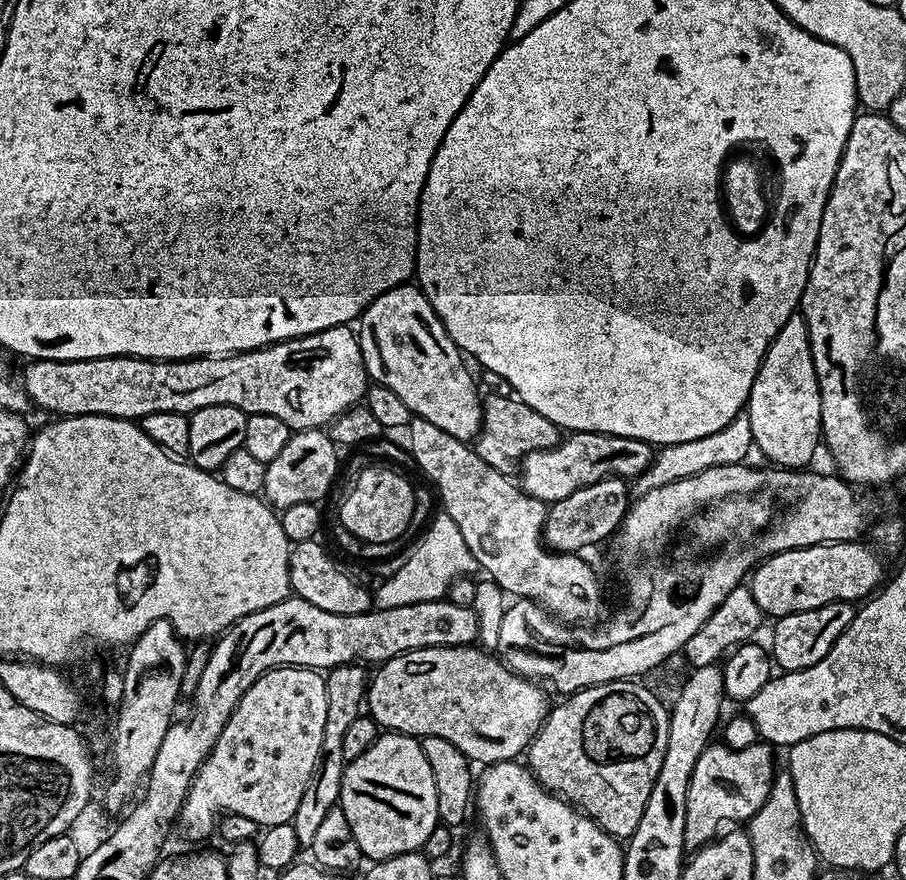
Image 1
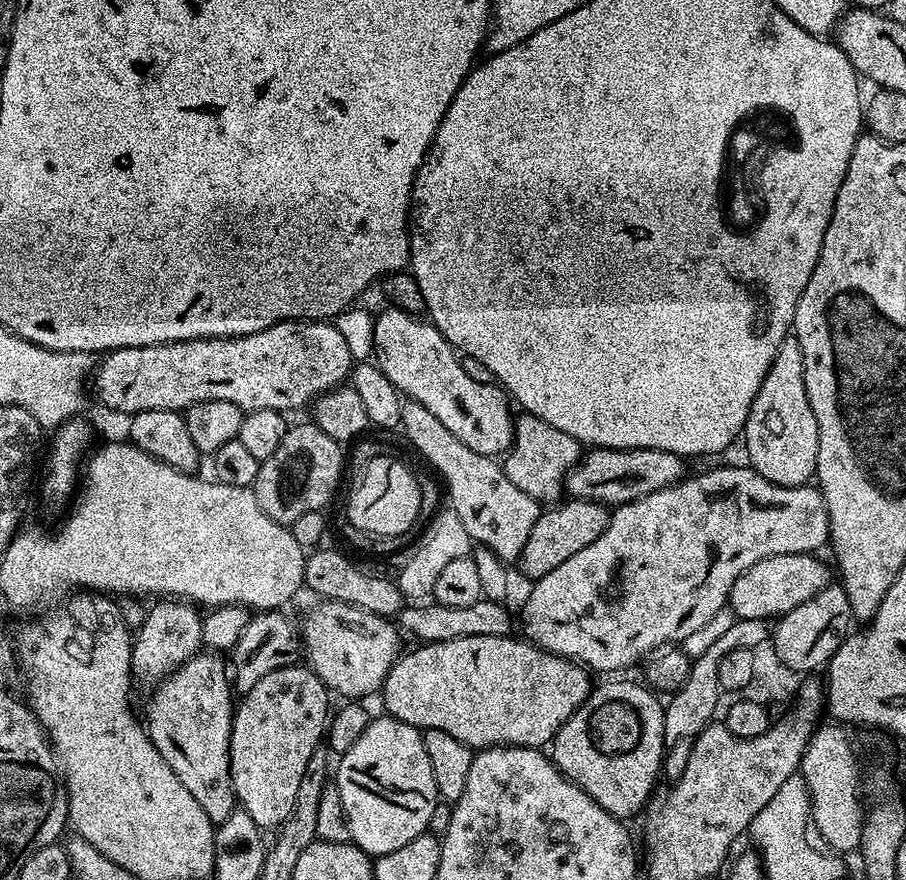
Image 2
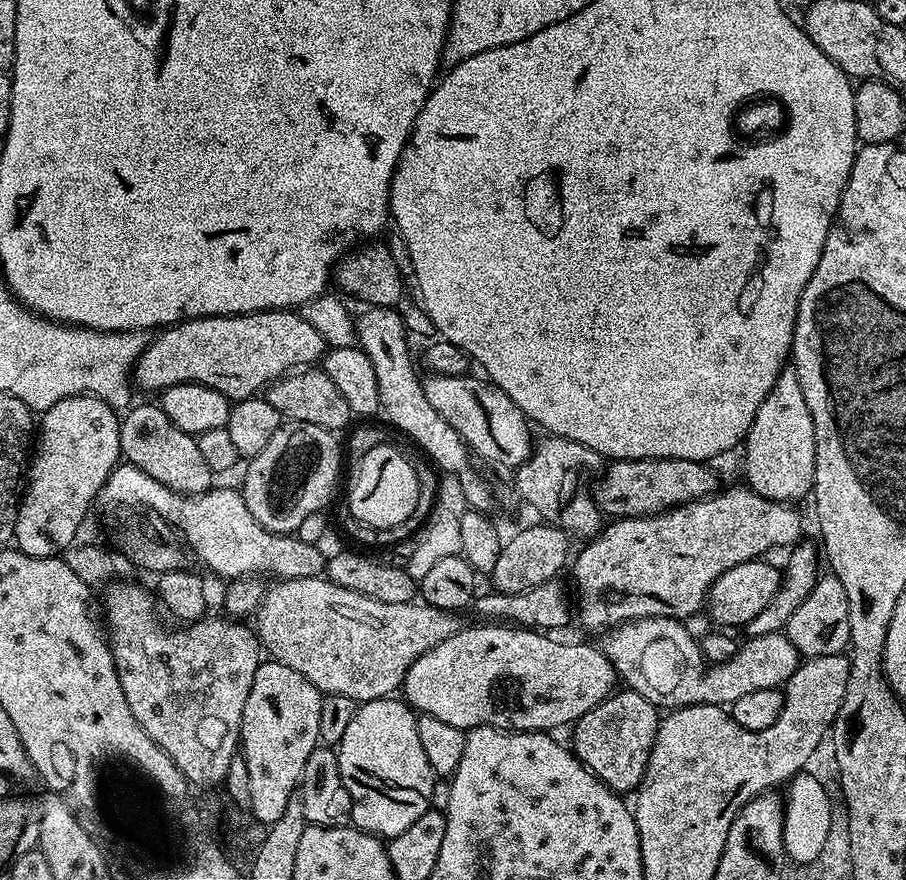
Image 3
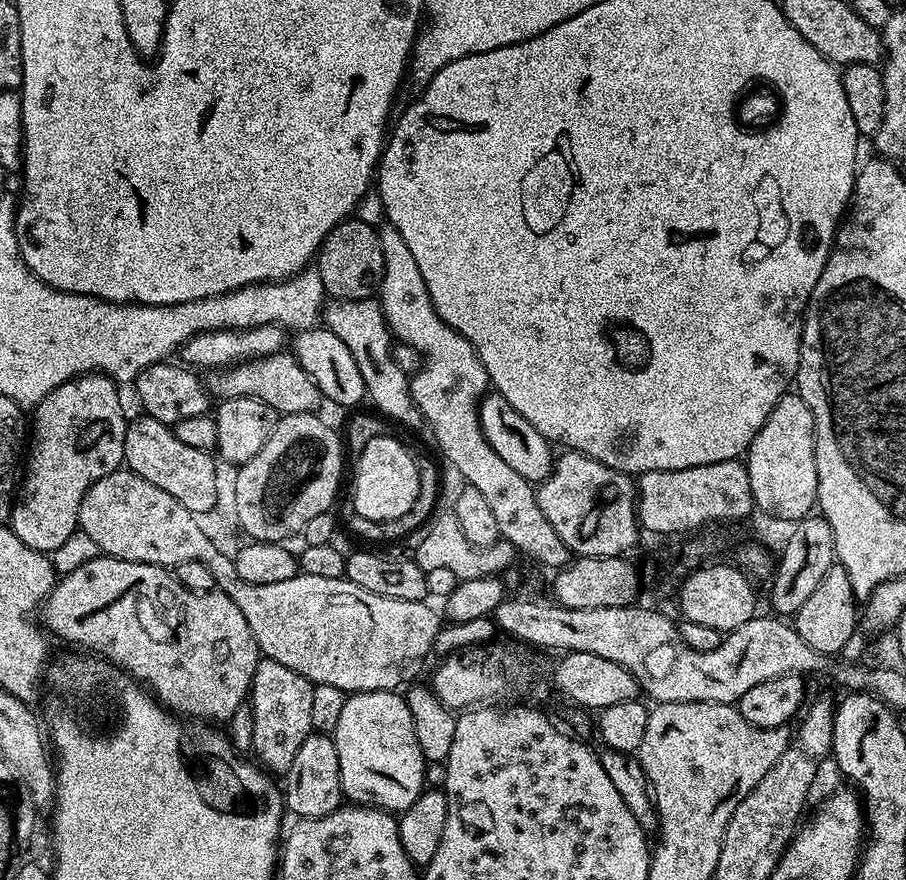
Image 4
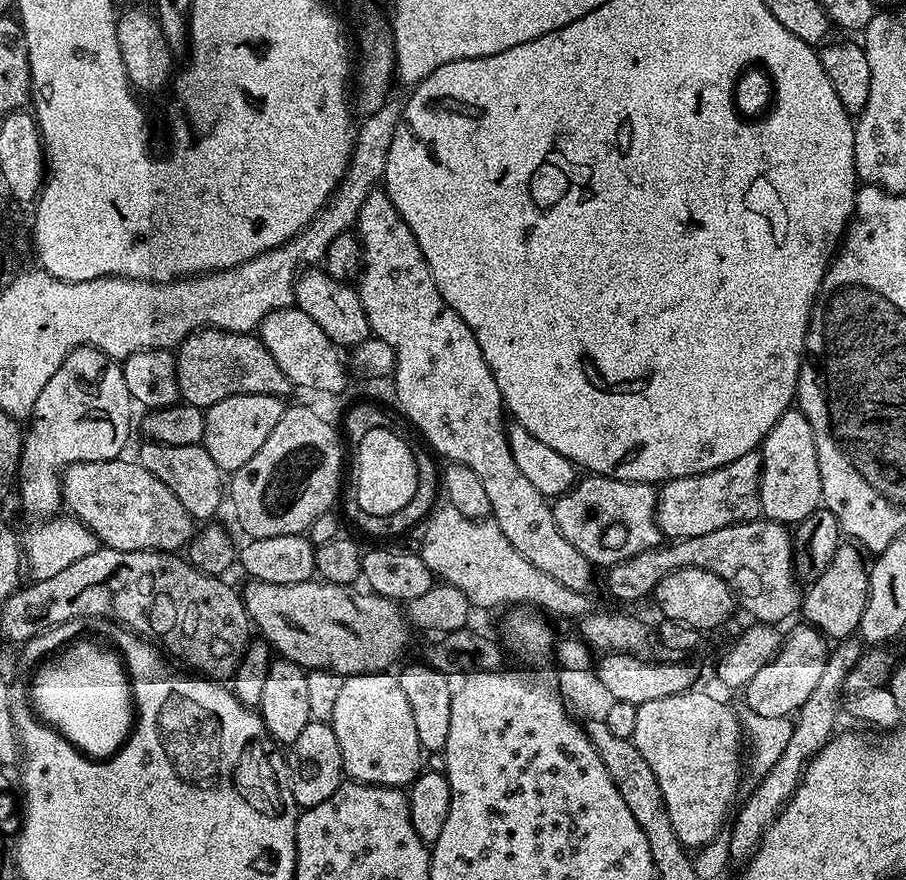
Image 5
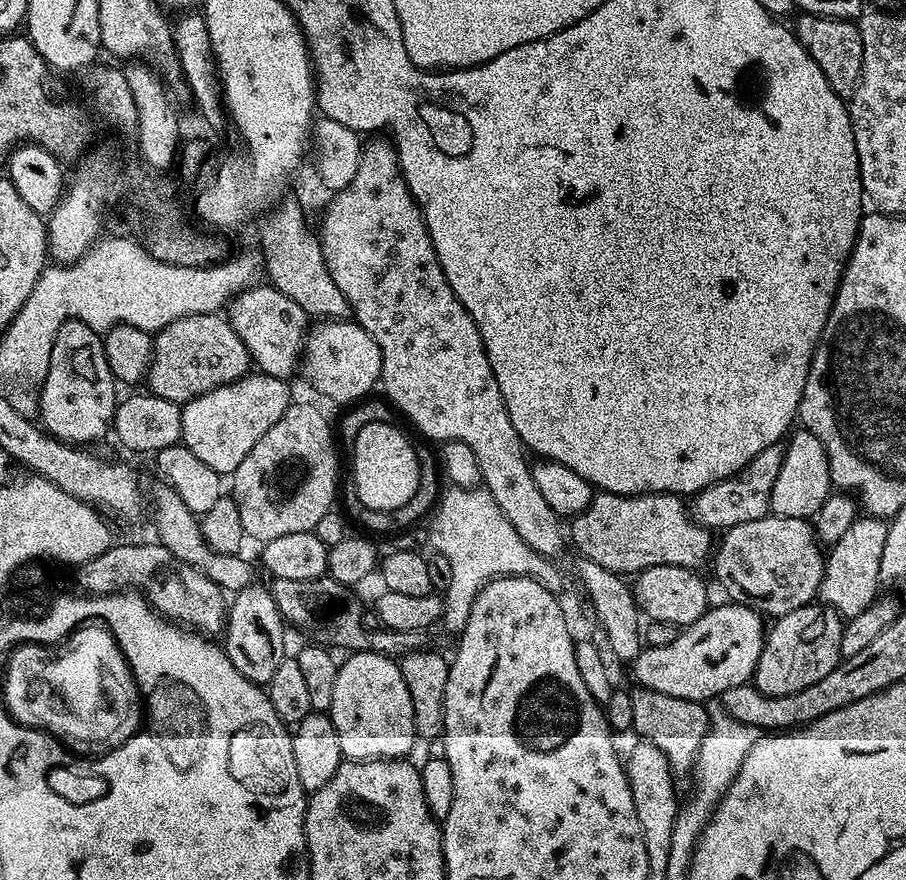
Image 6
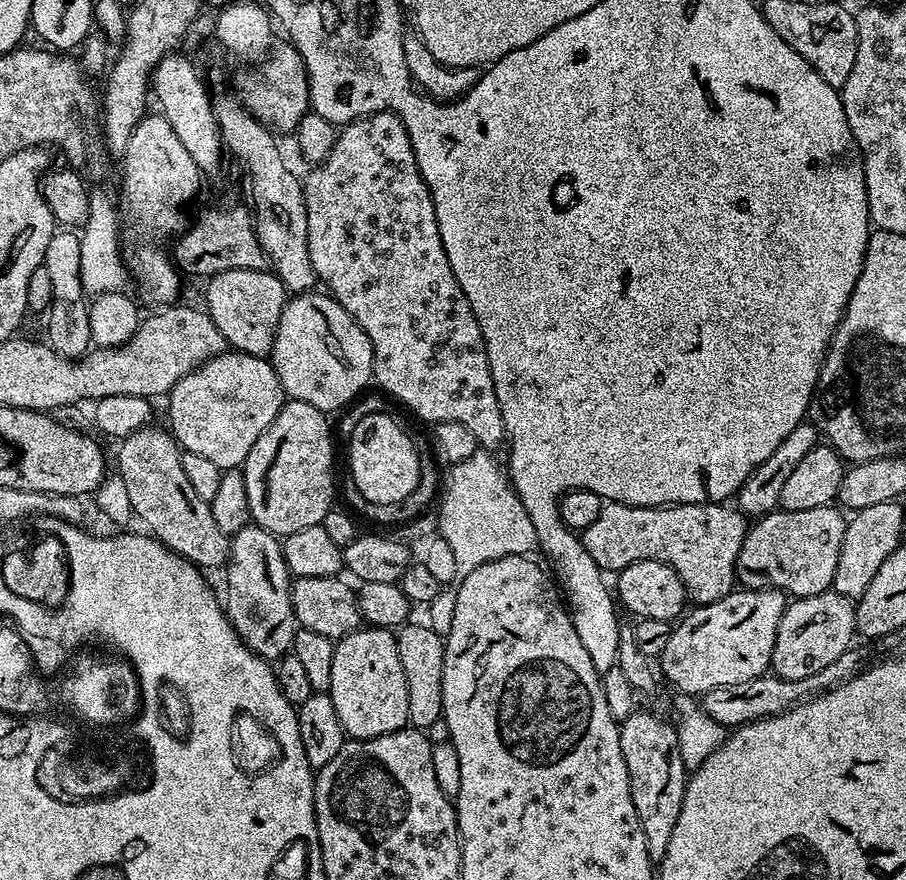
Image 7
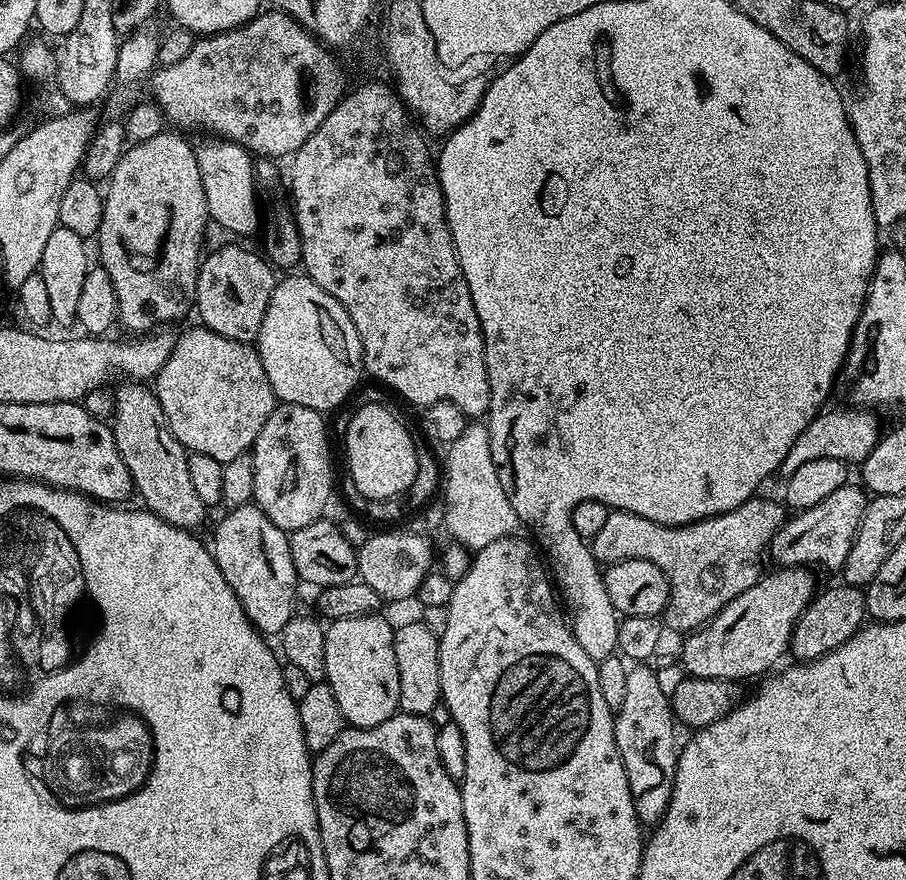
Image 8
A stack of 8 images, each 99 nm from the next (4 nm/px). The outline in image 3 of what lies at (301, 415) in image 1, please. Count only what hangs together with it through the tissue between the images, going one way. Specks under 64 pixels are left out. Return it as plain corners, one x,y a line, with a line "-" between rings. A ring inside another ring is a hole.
296,310
199,316
165,327
149,339
148,347
136,360
134,384
139,391
141,388
153,394
179,384
201,384
218,390
232,402
250,400
280,377
315,365
325,351
322,334

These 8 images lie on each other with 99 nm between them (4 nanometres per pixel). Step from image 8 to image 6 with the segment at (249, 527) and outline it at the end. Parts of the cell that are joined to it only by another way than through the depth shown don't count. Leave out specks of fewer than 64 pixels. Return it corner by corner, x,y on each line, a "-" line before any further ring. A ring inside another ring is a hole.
253,582
233,595
226,617
224,649
234,663
234,668
252,684
266,686
285,660
287,652
284,627
286,621
269,587
267,589
259,582

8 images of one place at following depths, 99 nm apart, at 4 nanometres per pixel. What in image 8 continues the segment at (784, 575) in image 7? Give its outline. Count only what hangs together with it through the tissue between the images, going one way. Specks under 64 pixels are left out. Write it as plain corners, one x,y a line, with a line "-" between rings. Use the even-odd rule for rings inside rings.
855,483
838,486
838,490
834,490
834,494
829,494
827,498
822,498
818,506
801,508
795,514
789,515
768,543
767,555
773,560
773,565
813,570
843,569
846,554
850,554
850,546
856,541
858,526
870,499
869,493
859,483

